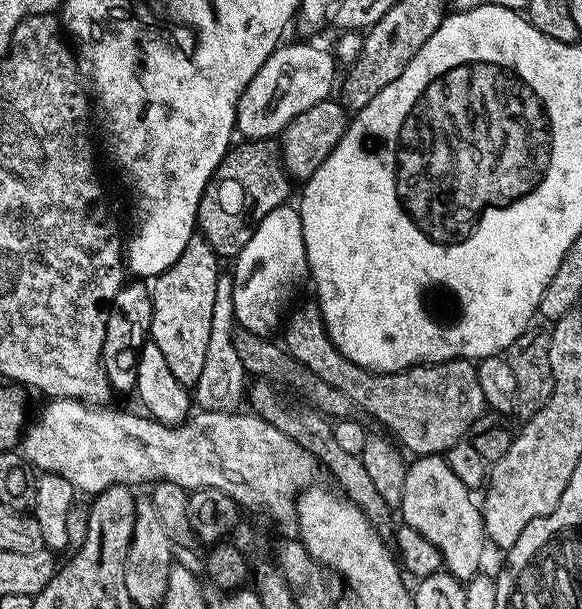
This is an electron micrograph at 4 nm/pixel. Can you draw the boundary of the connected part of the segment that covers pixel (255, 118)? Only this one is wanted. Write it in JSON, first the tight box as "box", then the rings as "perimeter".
{"box":[237,41,336,139],"perimeter":[[[298,41],[295,45],[279,44],[272,55],[256,71],[256,75],[247,83],[246,89],[240,95],[238,100],[238,123],[237,132],[246,139],[274,139],[281,134],[300,111],[308,111],[308,107],[316,107],[316,103],[327,100],[330,93],[335,92],[336,77],[334,81],[334,69],[336,70],[336,58],[329,48],[321,49],[318,45],[305,45],[304,42]]]}

